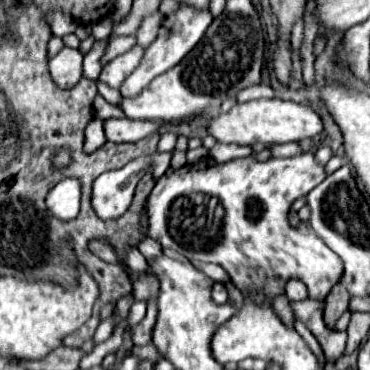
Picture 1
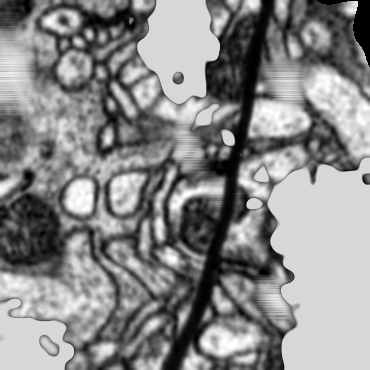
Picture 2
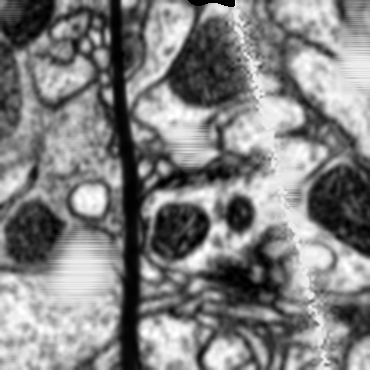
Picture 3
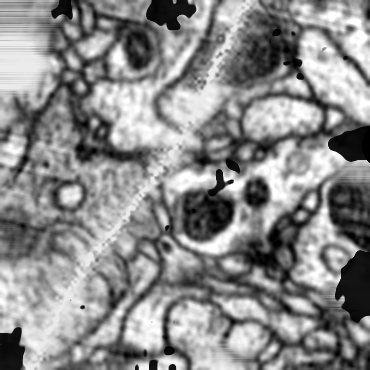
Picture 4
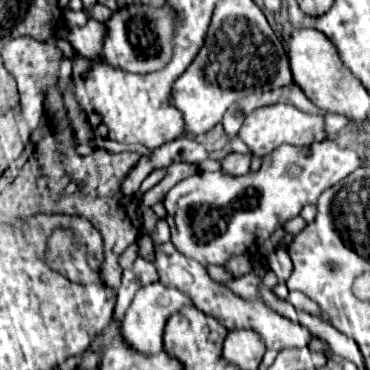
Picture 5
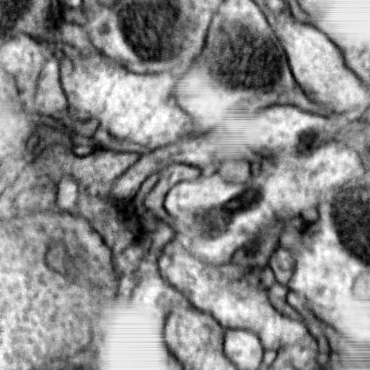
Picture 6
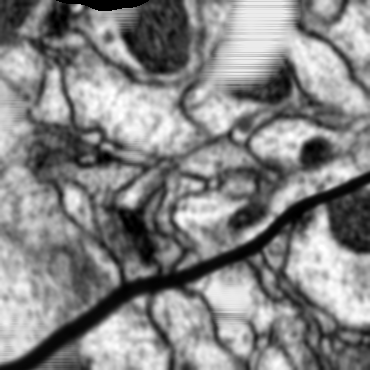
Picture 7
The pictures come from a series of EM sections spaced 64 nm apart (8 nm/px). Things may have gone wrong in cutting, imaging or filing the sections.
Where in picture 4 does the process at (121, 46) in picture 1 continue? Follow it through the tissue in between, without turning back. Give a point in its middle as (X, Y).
(91, 73)

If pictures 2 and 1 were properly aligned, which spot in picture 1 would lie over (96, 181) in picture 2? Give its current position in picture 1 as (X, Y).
(85, 178)

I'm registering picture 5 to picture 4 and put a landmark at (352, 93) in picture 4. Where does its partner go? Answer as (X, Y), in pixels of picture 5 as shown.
(348, 101)

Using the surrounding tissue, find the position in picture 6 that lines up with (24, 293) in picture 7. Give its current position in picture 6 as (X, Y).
(17, 281)

